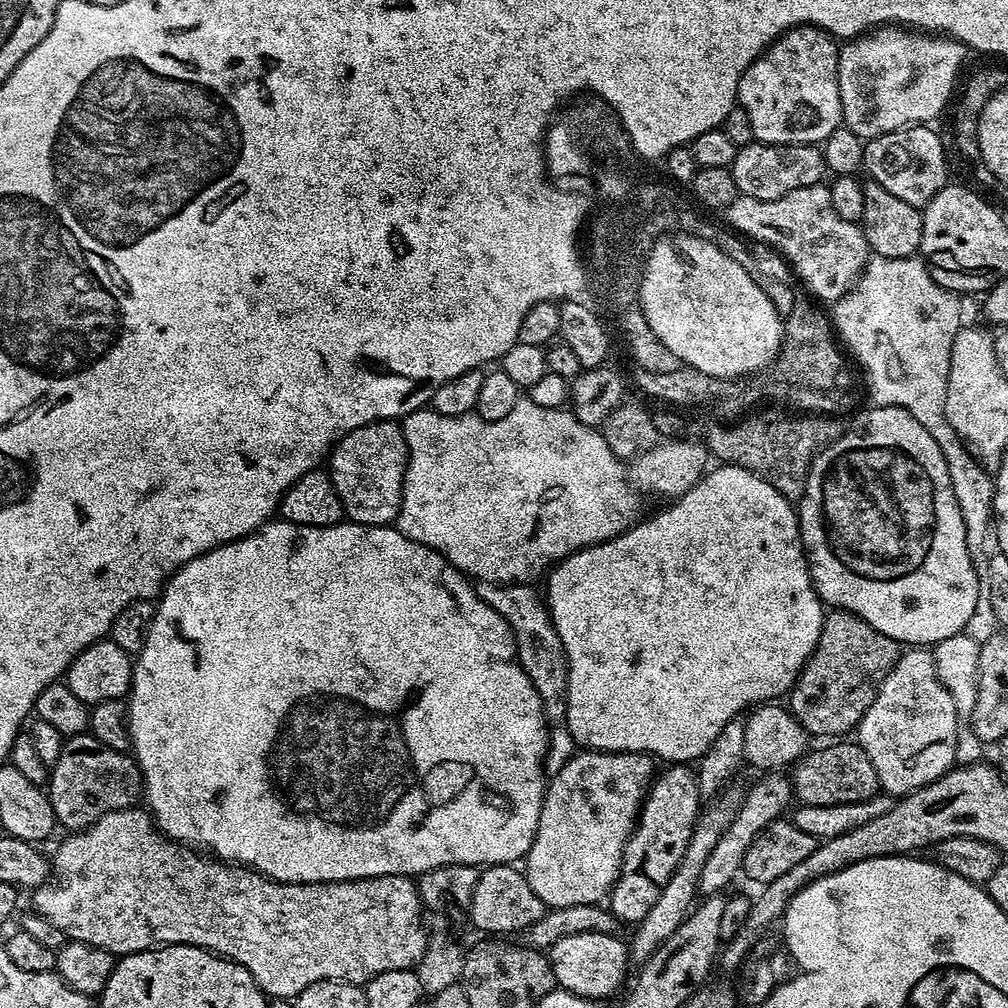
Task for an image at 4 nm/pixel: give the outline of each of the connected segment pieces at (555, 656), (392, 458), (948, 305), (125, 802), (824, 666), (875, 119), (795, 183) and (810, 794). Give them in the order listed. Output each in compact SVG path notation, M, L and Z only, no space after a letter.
M485 580L475 585L478 598L498 610L510 626L516 643L516 659L522 670L530 678L538 698L542 702L544 719L548 722L548 754L544 758L544 771L555 774L566 766L566 762L577 751L578 745L568 729L568 659L560 641L560 635L552 624L552 614L548 611L545 597L535 592L531 583L491 584Z
M375 420L341 438L330 453L331 460L330 475L344 504L345 517L354 524L391 525L400 512L408 465L403 427L396 420Z
M873 255L868 263L864 265L864 271L857 278L856 283L849 288L847 294L841 300L835 301L836 320L834 316L834 328L838 333L839 339L846 345L847 351L856 355L858 363L864 367L864 372L868 375L868 388L872 391L873 405L885 408L886 406L894 406L895 408L905 408L910 414L914 414L914 418L918 418L918 423L926 429L926 434L930 434L930 438L934 438L934 442L938 442L938 450L942 450L942 458L946 458L946 470L950 470L950 486L954 486L954 498L958 502L958 510L964 519L966 526L966 542L968 543L968 553L972 559L972 564L976 568L977 573L984 574L988 571L988 560L990 548L987 548L988 540L990 544L990 529L994 524L994 513L992 510L992 499L996 493L994 476L989 469L978 463L970 454L970 450L964 445L964 441L958 438L958 434L954 430L954 426L950 426L950 422L946 418L946 386L948 385L948 375L950 374L950 354L954 346L954 338L960 332L962 321L960 321L960 304L957 293L948 292L942 286L938 286L938 282L934 282L931 272L928 270L927 263L923 259L916 256L907 256L906 258L882 258Z
M90 734L69 736L58 762L50 765L46 791L57 825L68 828L64 830L83 830L106 814L133 807L142 796L142 773L128 752L110 750Z
M832 610L825 615L822 634L816 643L812 657L804 663L800 677L791 692L787 693L786 704L798 723L804 727L805 733L824 738L840 738L843 732L857 727L866 710L874 702L882 682L888 676L890 669L900 661L902 655L901 645L891 640L886 634L874 630L870 622L858 618L852 612Z
M883 25L862 36L853 37L839 49L839 98L842 100L843 125L865 140L895 129L932 122L947 104L956 76L969 47L951 37L927 34L897 25Z
M753 142L741 147L731 166L737 193L741 196L773 200L790 194L790 190L802 190L802 186L814 186L825 179L824 153L814 144L762 144Z
M828 742L825 743L828 744L825 748L820 748L817 752L809 751L791 769L792 790L800 804L838 806L846 802L869 800L881 791L878 774L874 770L874 762L866 758L866 750L862 750L856 742L840 743L844 742Z

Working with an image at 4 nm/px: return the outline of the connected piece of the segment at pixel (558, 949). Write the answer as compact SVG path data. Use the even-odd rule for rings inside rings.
M607 932L570 934L570 938L562 938L562 942L550 950L552 972L556 976L557 985L565 992L587 996L590 1000L614 995L628 972L628 964L630 965L629 949L620 938L619 935Z

